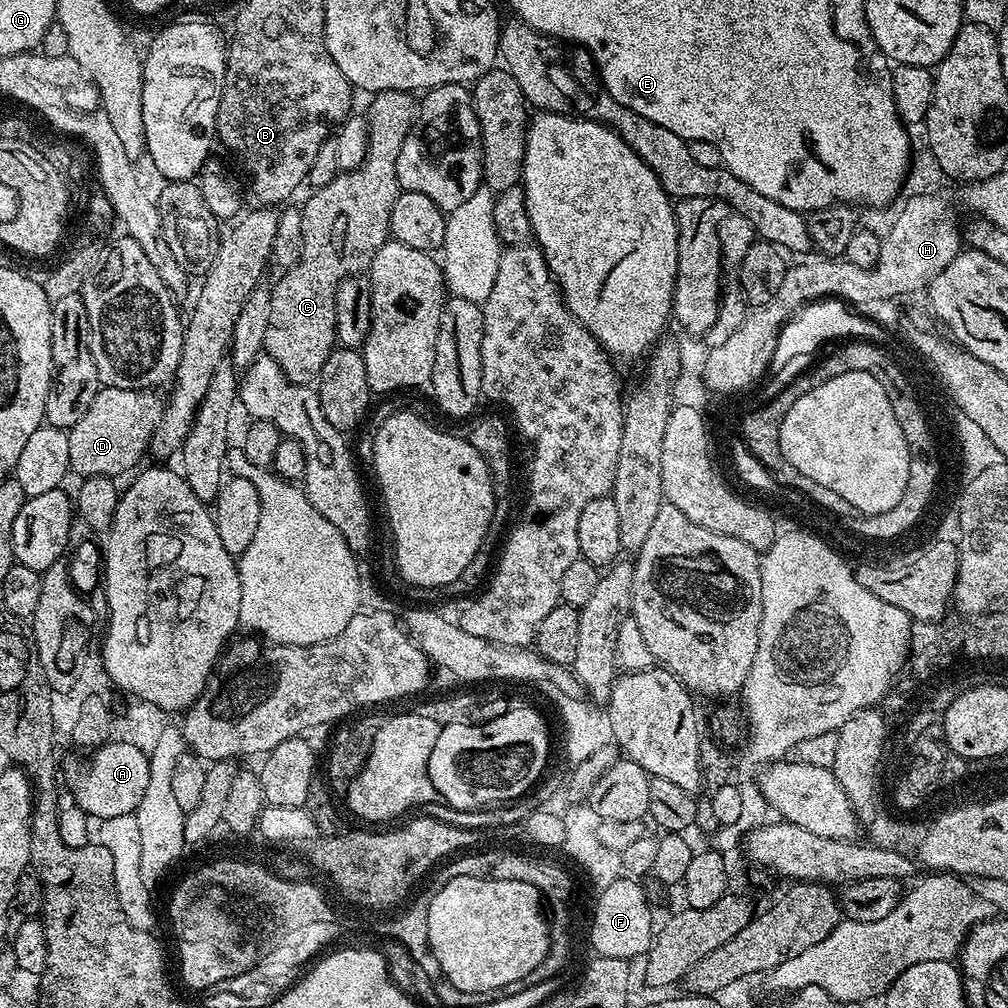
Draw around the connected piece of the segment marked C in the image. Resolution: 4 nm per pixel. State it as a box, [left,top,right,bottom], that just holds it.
[264,90,418,384]

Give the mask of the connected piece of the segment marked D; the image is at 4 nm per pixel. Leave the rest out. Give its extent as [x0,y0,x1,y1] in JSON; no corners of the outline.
[67,387,164,478]

